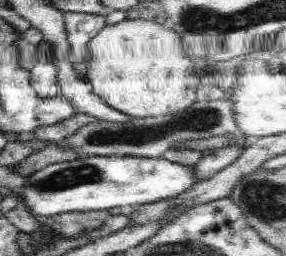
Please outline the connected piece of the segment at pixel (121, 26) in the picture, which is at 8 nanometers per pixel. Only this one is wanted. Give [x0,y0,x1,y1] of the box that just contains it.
[84,18,199,118]

